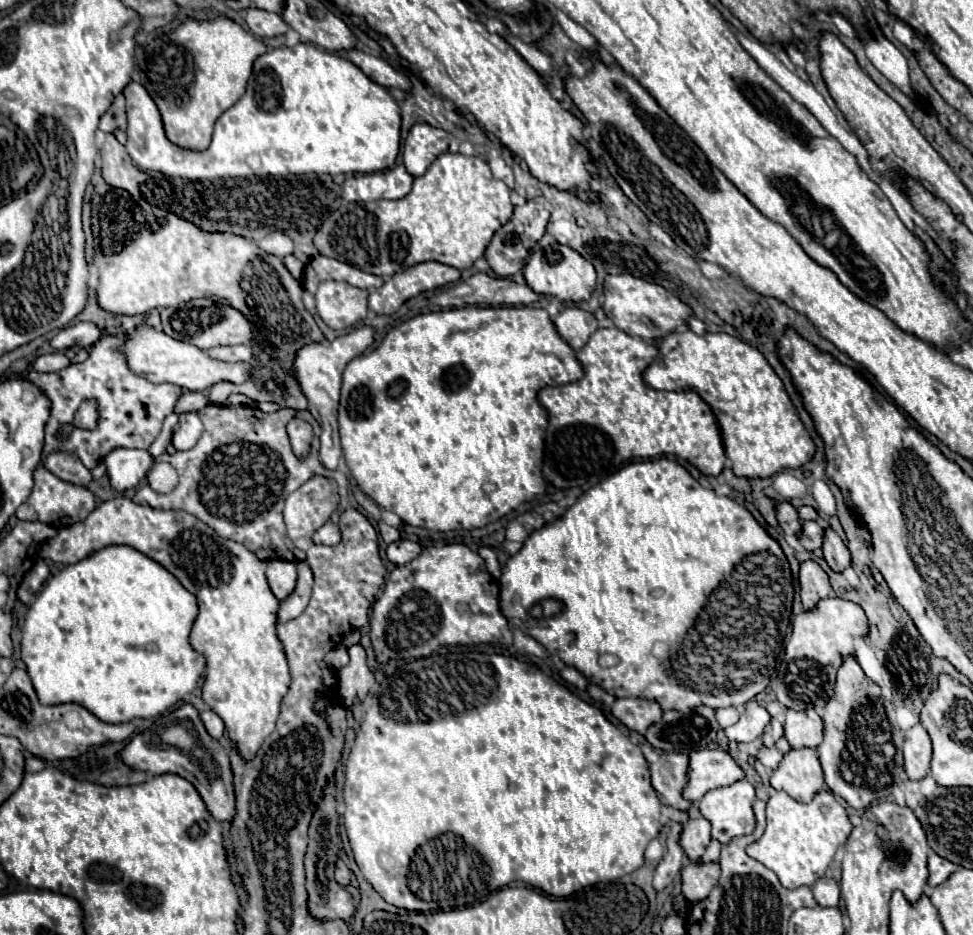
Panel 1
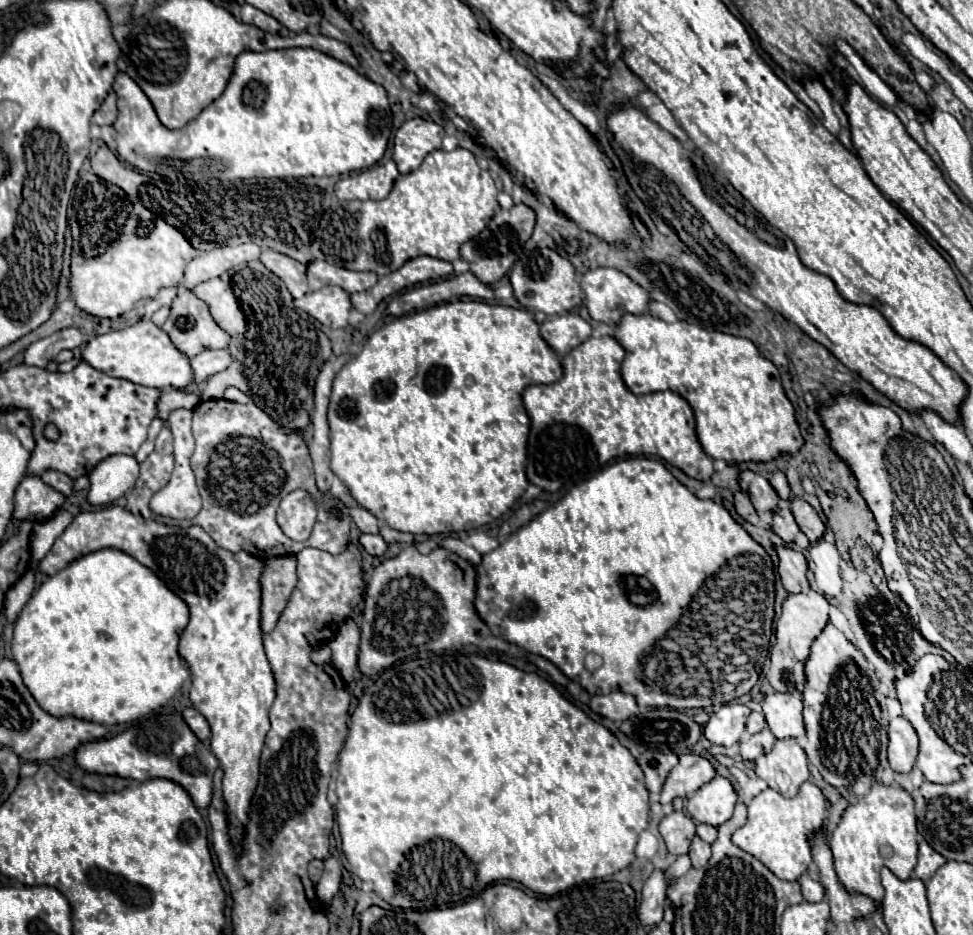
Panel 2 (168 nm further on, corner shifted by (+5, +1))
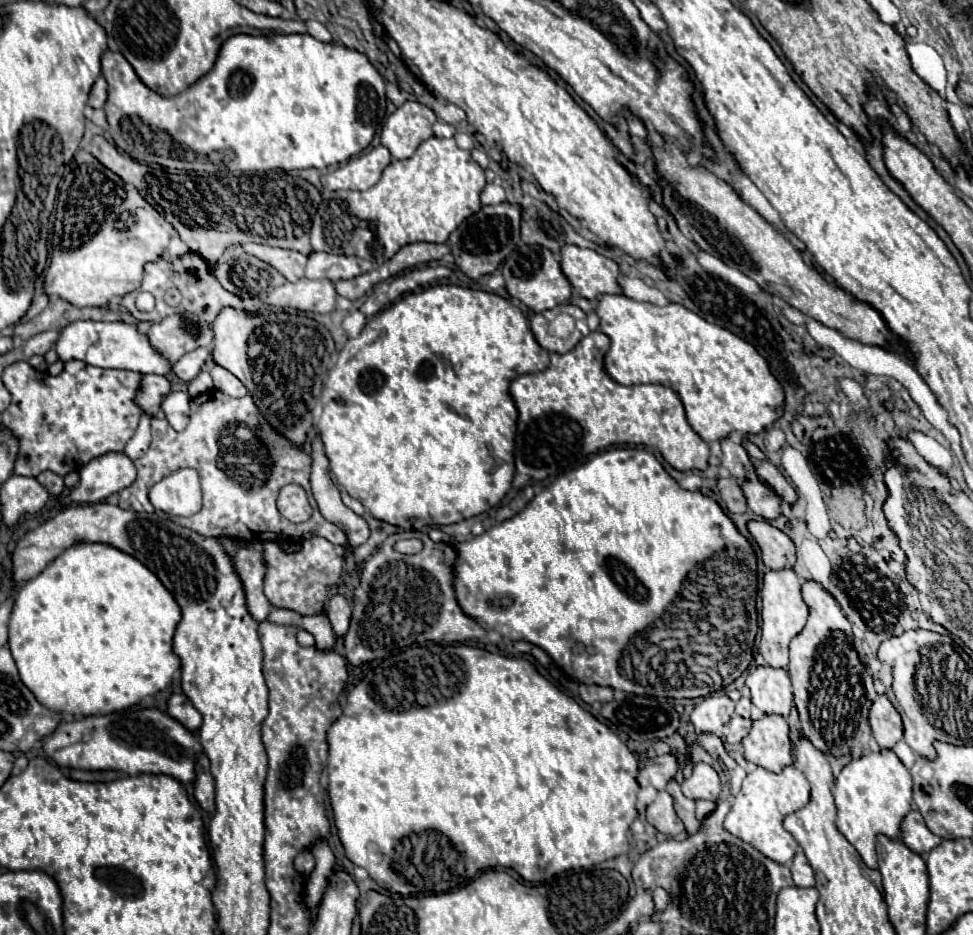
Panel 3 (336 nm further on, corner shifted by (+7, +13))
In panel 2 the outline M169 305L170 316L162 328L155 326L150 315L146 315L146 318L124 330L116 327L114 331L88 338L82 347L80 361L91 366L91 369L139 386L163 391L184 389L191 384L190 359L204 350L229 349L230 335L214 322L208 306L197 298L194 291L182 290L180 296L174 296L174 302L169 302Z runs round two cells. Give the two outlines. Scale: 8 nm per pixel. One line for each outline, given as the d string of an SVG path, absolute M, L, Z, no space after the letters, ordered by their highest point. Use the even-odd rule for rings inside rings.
M182 290L180 296L174 296L174 302L169 302L171 307L170 316L164 322L162 330L170 337L172 344L183 357L194 358L204 350L229 349L230 335L224 332L214 318L203 300L197 298L194 291Z
M146 315L146 318L138 320L134 326L128 326L124 330L116 327L114 331L86 339L80 361L91 366L91 369L139 386L163 391L170 388L184 389L191 384L190 359L183 357L183 354L175 349L166 332L152 322L150 315Z

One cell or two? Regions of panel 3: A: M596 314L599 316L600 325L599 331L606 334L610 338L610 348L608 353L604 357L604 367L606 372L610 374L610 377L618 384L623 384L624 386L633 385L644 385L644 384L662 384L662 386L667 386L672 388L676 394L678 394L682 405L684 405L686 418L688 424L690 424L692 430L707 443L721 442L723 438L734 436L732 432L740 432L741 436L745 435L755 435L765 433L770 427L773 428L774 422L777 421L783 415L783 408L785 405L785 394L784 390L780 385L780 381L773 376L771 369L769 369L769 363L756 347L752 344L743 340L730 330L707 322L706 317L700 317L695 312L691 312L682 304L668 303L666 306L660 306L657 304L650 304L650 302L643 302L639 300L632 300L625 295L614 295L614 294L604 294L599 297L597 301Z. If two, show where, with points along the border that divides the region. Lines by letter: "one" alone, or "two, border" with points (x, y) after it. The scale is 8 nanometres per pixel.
A: one

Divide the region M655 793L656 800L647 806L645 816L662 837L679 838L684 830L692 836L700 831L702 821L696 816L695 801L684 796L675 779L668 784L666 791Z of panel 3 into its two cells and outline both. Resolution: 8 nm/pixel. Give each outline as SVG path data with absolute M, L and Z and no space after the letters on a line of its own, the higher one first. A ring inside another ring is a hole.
M675 779L668 784L666 791L672 796L676 814L682 820L687 834L696 835L702 827L702 821L696 816L695 801L684 796L681 785Z
M668 791L655 793L656 800L645 810L647 821L661 833L662 837L679 838L679 834L685 830L685 826L676 814L672 796L668 794Z

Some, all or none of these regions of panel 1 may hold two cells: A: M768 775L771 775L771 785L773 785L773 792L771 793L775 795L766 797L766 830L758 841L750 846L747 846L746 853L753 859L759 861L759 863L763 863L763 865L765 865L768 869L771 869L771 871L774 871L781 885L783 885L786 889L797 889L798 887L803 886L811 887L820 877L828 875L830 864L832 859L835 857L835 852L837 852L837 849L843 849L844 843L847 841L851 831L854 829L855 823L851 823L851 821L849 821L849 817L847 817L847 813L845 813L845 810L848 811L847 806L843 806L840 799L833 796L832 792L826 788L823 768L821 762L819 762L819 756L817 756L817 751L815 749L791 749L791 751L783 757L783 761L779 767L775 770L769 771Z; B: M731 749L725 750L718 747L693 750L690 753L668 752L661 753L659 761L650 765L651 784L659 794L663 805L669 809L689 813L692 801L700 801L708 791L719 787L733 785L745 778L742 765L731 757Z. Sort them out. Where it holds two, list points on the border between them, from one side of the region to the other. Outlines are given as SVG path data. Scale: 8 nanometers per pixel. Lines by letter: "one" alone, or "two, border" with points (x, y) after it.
A: two, border (826, 789), (821, 790), (806, 803), (796, 800), (784, 790), (776, 789), (773, 791)
B: two, border (689, 753), (688, 780), (683, 794), (691, 801)

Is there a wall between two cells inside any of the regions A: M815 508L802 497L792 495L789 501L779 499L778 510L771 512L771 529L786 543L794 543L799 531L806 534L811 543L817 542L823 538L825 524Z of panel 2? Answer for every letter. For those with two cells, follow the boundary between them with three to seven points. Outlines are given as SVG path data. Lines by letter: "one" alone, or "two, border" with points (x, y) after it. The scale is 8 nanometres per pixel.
A: two, border (789, 501), (788, 507), (800, 530)

